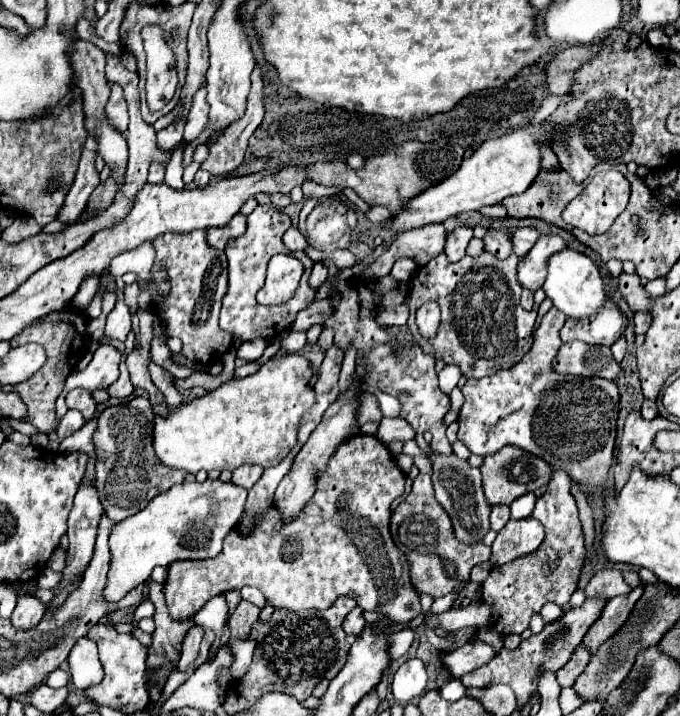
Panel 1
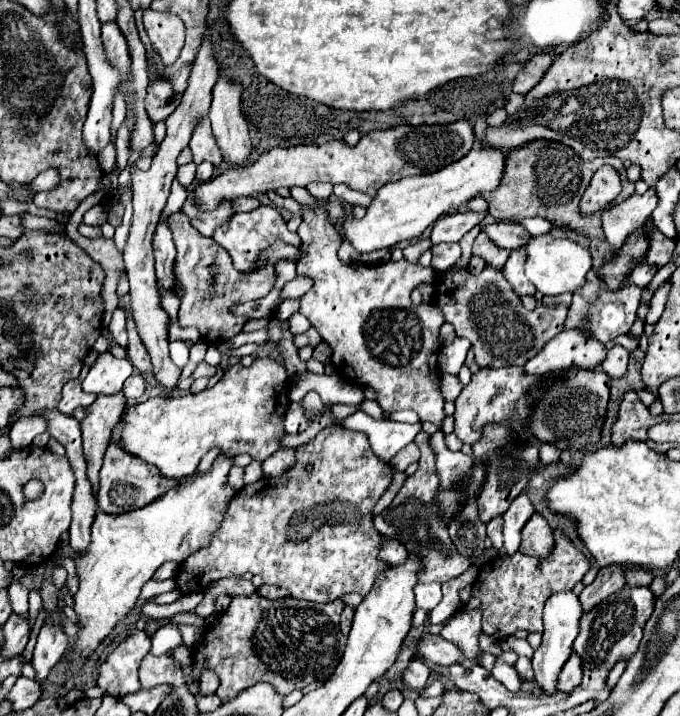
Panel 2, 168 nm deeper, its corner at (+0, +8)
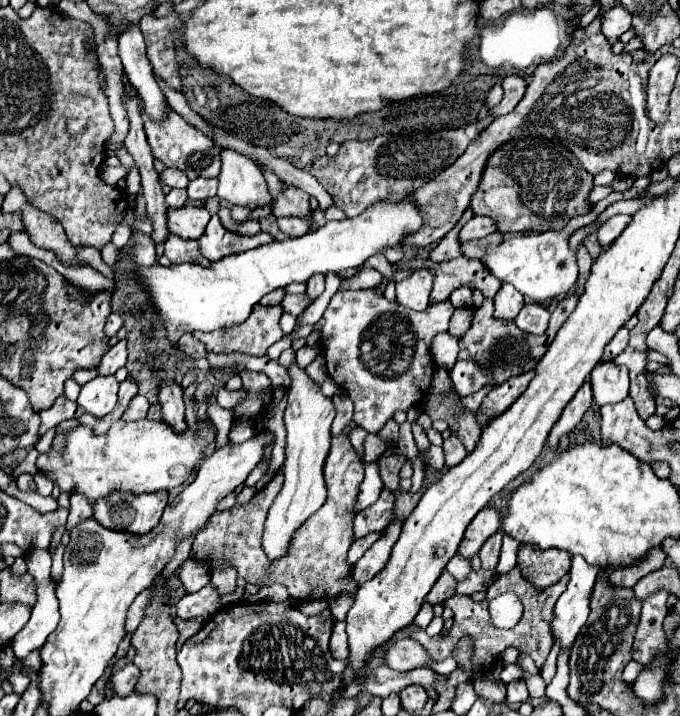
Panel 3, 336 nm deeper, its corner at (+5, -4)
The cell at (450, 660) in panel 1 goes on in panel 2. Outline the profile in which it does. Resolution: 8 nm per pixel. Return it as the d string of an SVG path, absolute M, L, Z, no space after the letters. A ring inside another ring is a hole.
M427 634L419 642L419 654L425 662L431 664L455 664L461 658L461 648L457 644L443 640L441 636Z

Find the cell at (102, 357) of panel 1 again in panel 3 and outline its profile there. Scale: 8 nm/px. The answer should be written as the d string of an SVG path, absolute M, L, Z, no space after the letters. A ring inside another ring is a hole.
M98 376L82 386L78 404L88 414L102 418L102 416L110 414L112 408L116 406L116 392L118 392L116 376Z

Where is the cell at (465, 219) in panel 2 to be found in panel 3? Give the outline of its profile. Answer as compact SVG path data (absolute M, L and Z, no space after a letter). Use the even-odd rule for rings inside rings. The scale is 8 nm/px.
M474 216L462 230L460 230L460 240L472 240L472 238L486 238L496 230L494 220L488 216Z

